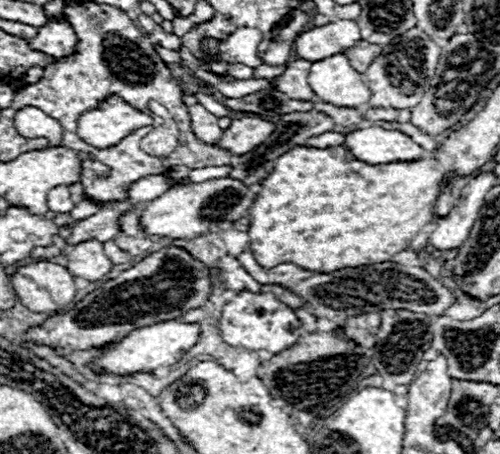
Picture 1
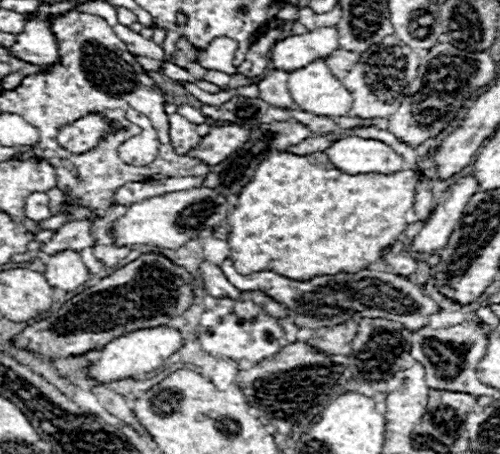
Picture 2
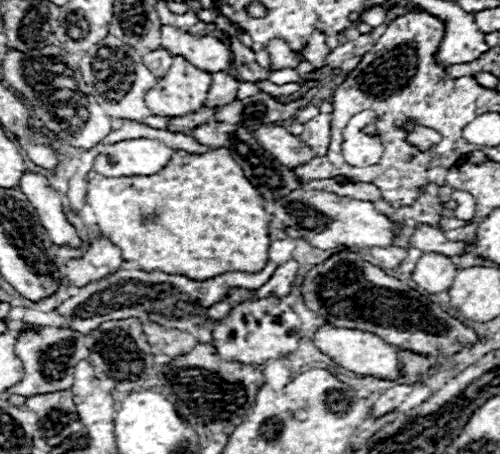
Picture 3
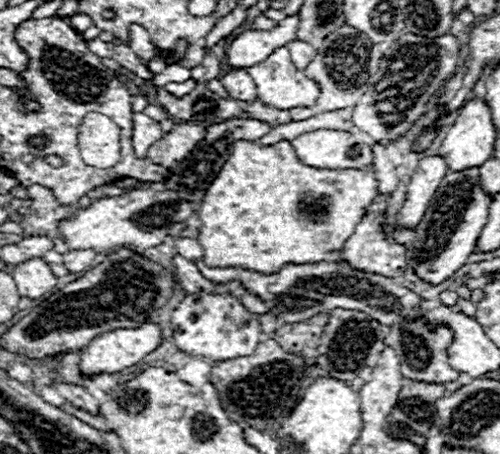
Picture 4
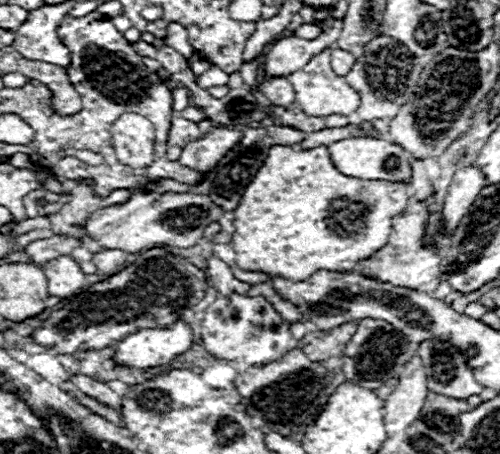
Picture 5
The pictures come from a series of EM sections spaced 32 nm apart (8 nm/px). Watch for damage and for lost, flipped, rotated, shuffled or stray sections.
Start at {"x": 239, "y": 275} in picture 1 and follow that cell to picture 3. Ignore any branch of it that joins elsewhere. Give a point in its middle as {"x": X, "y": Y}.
{"x": 279, "y": 286}

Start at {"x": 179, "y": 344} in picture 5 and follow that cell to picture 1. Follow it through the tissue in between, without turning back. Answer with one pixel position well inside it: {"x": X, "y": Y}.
{"x": 159, "y": 345}

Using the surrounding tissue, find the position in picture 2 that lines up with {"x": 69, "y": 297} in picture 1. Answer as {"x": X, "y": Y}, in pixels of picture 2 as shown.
{"x": 47, "y": 305}

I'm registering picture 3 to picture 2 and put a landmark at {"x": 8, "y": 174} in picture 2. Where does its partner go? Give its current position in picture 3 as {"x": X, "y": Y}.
{"x": 491, "y": 174}

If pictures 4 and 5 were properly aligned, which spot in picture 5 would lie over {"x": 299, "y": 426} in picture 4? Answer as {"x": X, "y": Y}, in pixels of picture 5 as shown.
{"x": 323, "y": 434}

